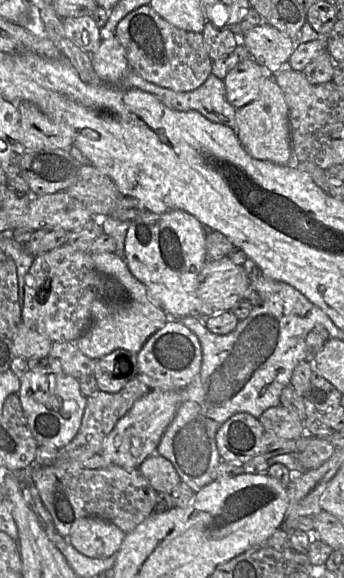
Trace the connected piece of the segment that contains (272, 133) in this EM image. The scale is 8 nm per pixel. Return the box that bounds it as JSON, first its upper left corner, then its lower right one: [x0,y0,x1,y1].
[236,74,292,165]

